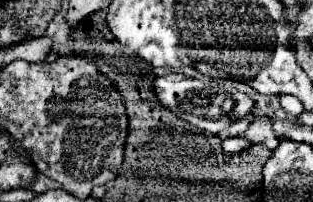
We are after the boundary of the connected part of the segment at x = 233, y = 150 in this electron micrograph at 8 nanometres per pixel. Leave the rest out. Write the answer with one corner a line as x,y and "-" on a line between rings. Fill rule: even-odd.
228,138
222,141
222,149
225,153
238,154
251,146
250,142
247,142
245,138

